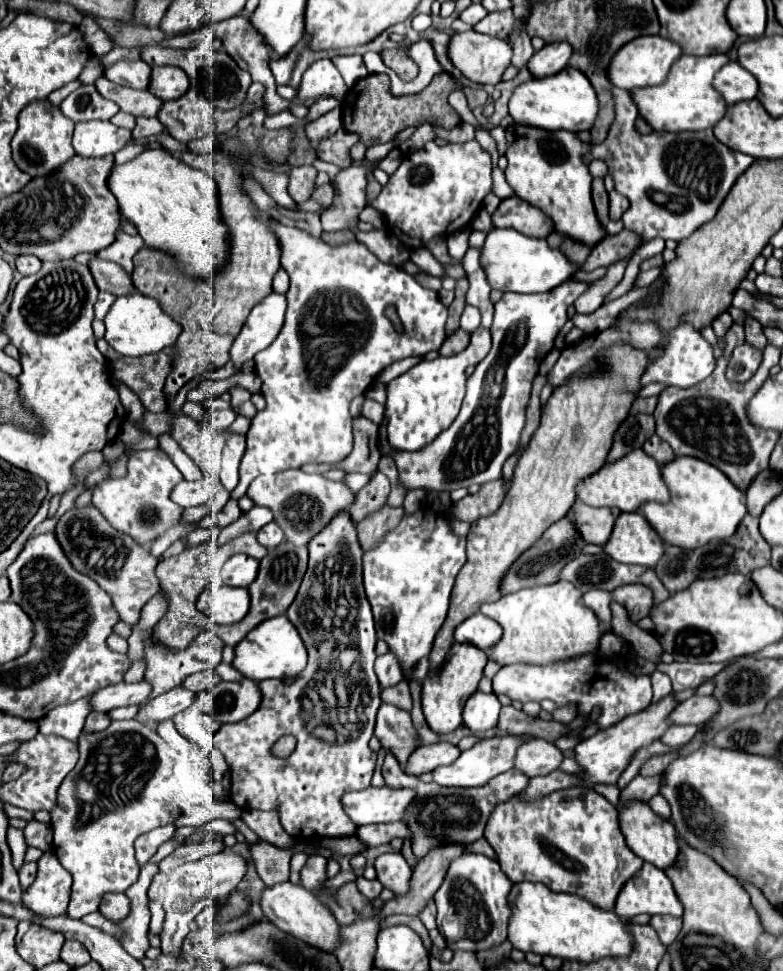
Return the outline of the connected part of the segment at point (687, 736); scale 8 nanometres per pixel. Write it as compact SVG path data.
M673 724L673 726L663 734L661 740L663 740L663 744L677 748L677 746L687 744L687 742L693 738L695 732L697 732L697 726L679 726L679 724Z

